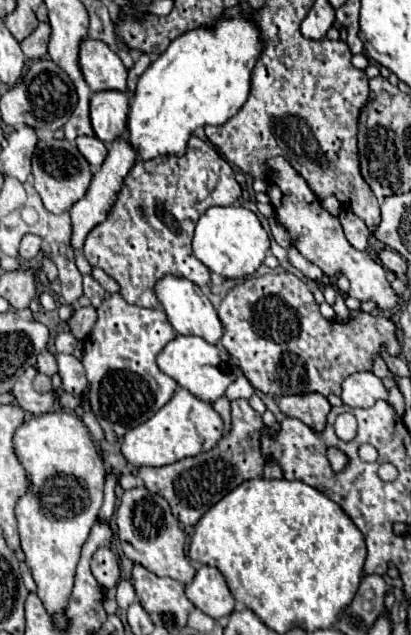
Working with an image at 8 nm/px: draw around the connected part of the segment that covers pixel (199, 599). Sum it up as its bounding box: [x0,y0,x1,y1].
[186,566,234,618]

